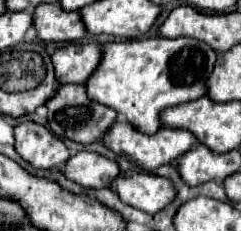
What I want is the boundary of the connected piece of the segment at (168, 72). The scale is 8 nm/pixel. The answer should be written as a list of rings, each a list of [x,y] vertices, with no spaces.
[[[143,37],[113,41],[103,47],[101,63],[87,81],[87,95],[127,117],[127,121],[141,133],[153,135],[163,127],[161,111],[205,95],[205,81],[209,79],[215,61],[217,55],[209,45],[189,37]]]

